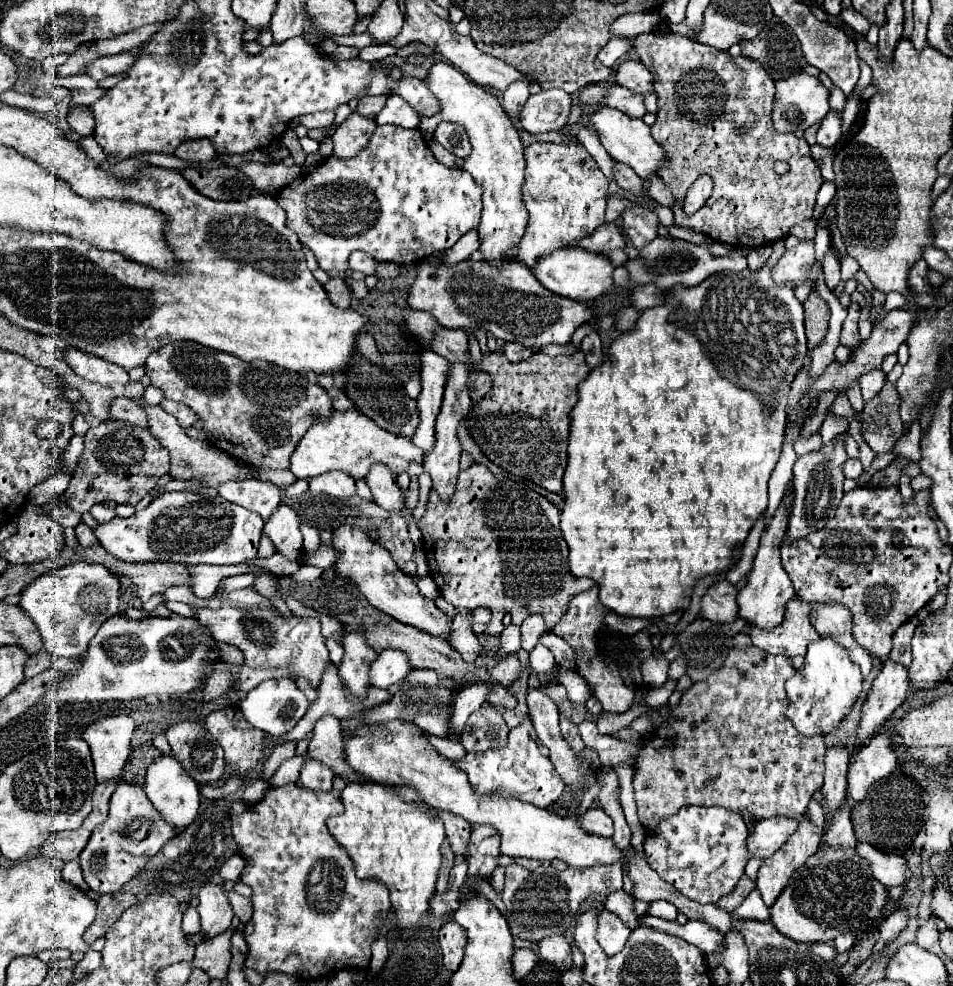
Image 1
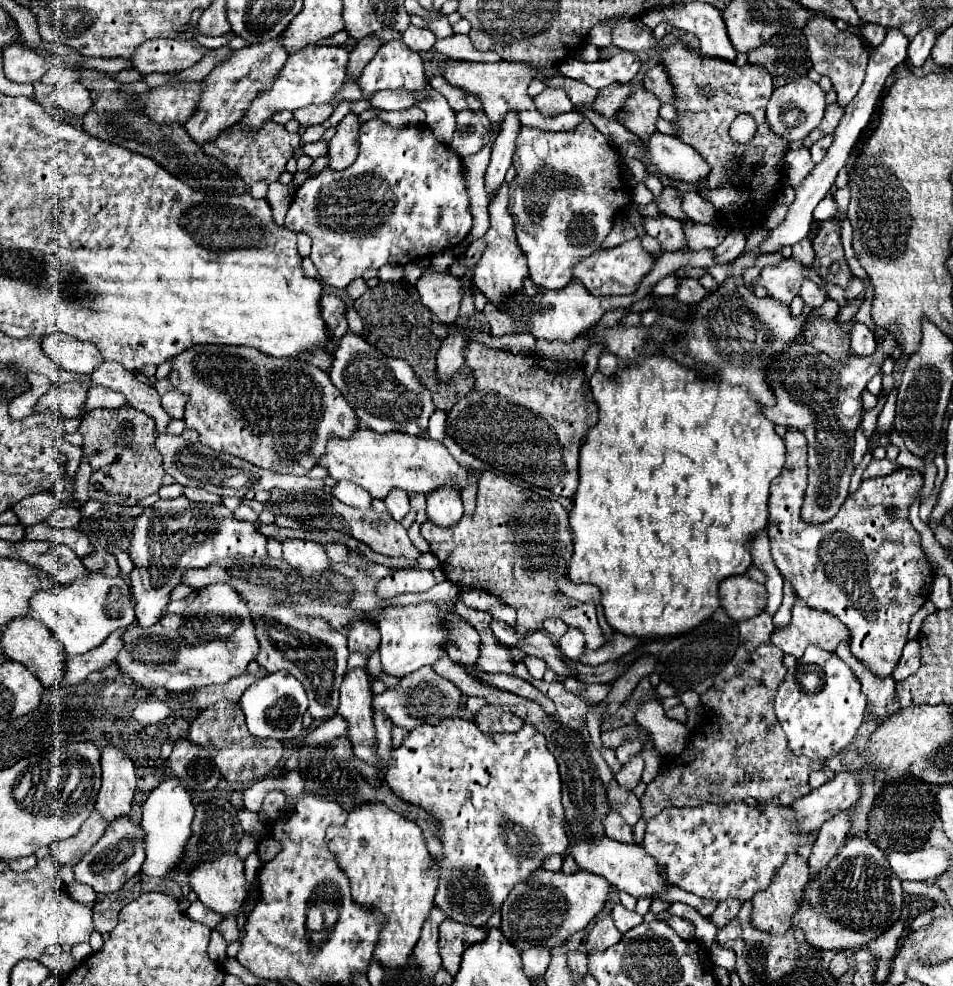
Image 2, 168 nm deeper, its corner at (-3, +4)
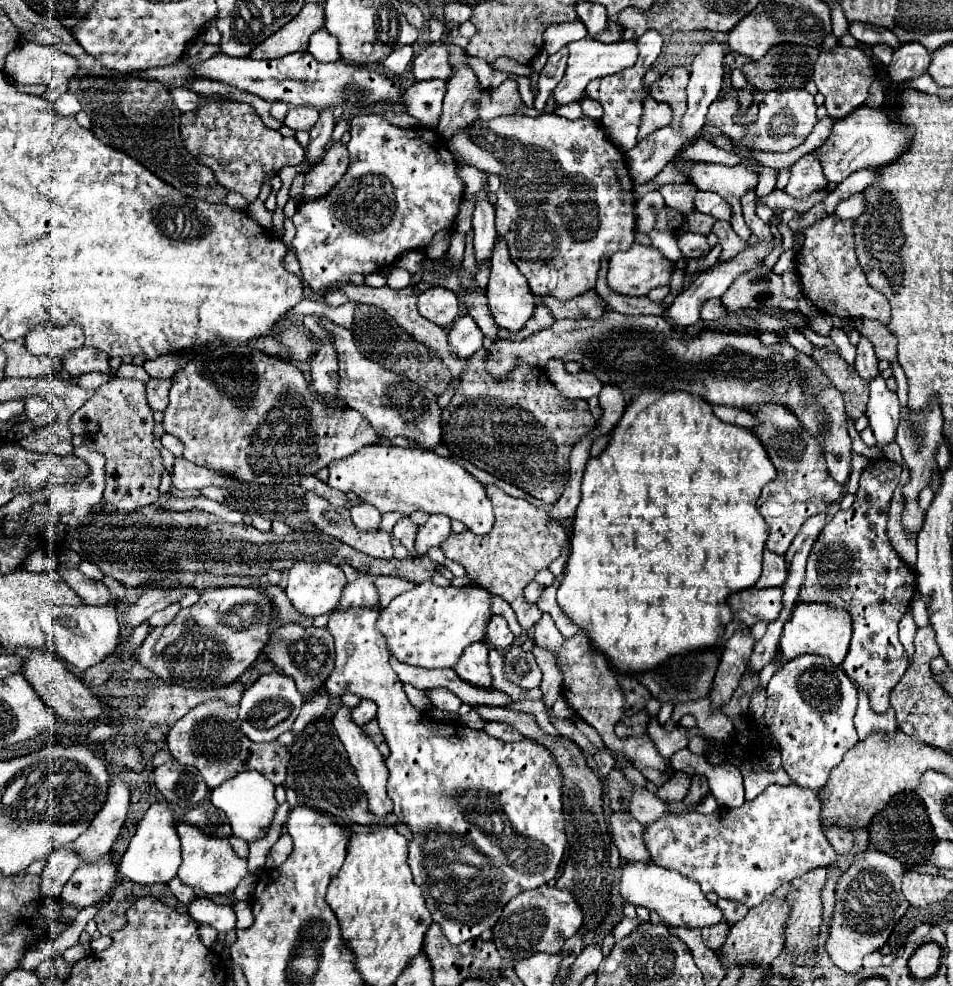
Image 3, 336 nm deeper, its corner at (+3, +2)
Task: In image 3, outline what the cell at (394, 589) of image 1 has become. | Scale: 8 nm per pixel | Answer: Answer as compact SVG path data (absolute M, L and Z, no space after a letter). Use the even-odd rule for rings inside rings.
M475 642L463 650L463 656L459 658L459 664L453 668L459 678L473 686L481 688L491 688L491 674L487 668L487 644L485 642Z

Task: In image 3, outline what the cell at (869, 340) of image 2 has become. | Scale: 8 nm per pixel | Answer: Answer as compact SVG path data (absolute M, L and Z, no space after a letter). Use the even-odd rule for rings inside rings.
M861 336L859 344L857 344L857 362L855 362L855 370L859 372L861 378L869 380L873 376L879 374L877 370L877 358L875 358L875 350L873 344Z

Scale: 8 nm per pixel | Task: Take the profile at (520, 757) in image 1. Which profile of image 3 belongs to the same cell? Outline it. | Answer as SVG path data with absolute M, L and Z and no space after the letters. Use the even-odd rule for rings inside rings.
M351 608L329 618L327 630L335 638L337 660L325 686L331 696L353 692L379 706L377 720L391 750L385 760L389 768L387 796L393 800L393 812L399 822L407 824L413 832L413 840L409 842L409 868L415 884L423 892L433 922L443 928L451 944L461 944L493 928L503 906L513 896L557 878L567 844L561 812L561 772L551 752L531 738L503 742L487 736L483 730L423 718L409 704L401 680L389 666L385 638L375 630L377 614L377 610L369 608Z

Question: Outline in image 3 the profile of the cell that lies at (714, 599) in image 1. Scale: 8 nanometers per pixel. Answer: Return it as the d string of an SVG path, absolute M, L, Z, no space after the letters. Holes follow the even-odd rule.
M747 588L731 594L727 604L733 612L733 618L753 626L757 620L773 622L781 612L781 588Z

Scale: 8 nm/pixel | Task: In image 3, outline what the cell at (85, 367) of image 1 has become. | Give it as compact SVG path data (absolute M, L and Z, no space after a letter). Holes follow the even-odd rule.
M45 324L45 326L33 328L25 336L25 346L35 356L65 358L67 352L81 348L83 342L85 342L83 330L77 324L69 324L69 326L63 326L63 328Z

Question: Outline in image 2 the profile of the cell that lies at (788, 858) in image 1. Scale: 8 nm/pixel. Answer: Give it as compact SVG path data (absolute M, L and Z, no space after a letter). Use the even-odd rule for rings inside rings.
M799 854L789 856L785 866L775 874L769 888L751 898L751 904L753 904L751 924L755 928L771 932L771 934L785 934L793 926L793 916L801 906L803 890L805 890L805 884L809 882L809 870L807 868L809 868L807 860L803 860Z

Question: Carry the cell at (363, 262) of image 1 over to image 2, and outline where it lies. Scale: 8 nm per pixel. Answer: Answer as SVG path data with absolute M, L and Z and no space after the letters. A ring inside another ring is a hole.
M385 266L379 270L379 280L383 282L399 282L403 280L403 276L405 276L403 266Z

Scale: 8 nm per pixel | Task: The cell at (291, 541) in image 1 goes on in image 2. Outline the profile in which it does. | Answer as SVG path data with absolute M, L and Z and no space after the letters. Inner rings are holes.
M285 540L283 554L285 554L285 560L291 564L291 568L299 570L301 574L315 576L331 570L331 560L327 558L323 546L317 542Z

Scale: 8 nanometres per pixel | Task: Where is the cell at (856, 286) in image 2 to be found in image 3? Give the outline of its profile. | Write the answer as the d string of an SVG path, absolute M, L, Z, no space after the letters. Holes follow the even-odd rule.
M853 320L853 326L861 336L865 336L875 346L879 360L891 362L897 358L897 340L885 324L879 324L877 320L865 320L865 322Z

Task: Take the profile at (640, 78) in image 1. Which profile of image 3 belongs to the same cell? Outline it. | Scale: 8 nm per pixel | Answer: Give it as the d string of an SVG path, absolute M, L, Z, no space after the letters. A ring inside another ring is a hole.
M671 68L667 70L659 80L655 80L649 86L649 96L653 96L657 102L665 102L673 110L673 122L671 126L675 132L681 128L681 118L687 110L687 96L685 96L685 86L689 80L689 72L685 68Z

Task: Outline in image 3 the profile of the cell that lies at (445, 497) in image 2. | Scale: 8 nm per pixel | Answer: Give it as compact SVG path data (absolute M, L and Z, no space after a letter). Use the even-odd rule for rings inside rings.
M431 514L429 520L419 526L415 536L415 548L419 554L425 554L431 546L439 546L451 534L451 518L443 514Z

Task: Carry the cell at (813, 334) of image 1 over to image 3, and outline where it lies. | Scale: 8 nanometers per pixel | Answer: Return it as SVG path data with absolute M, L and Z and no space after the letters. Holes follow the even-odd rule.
M815 346L811 358L827 372L833 386L843 392L847 414L853 420L857 420L861 414L865 414L867 402L869 402L867 382L861 376L857 376L857 372L837 352L829 352L825 348Z

